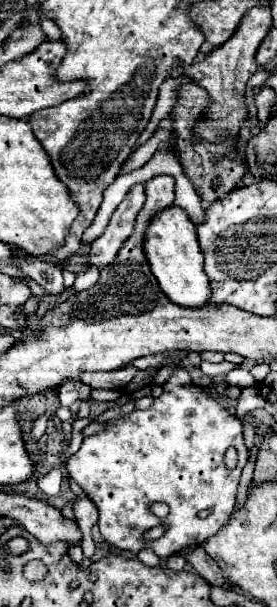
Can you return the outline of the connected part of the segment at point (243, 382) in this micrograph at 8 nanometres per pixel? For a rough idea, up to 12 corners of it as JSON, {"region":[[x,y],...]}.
{"region":[[237,368],[225,374],[225,382],[239,388],[255,386],[255,378]]}

